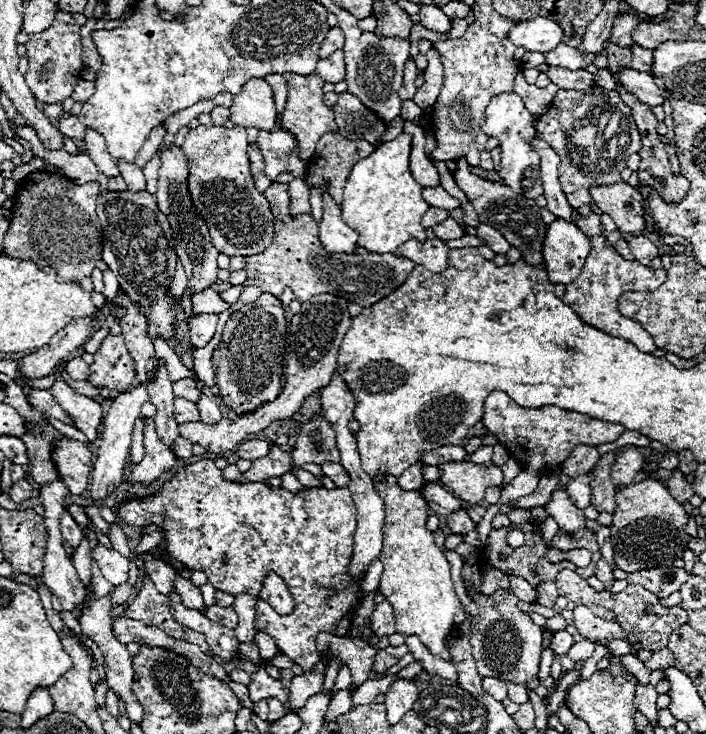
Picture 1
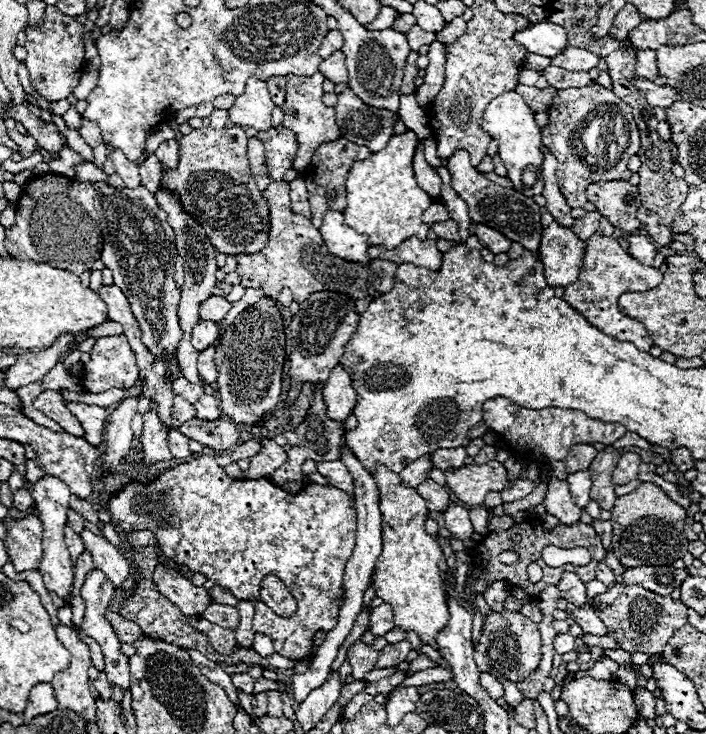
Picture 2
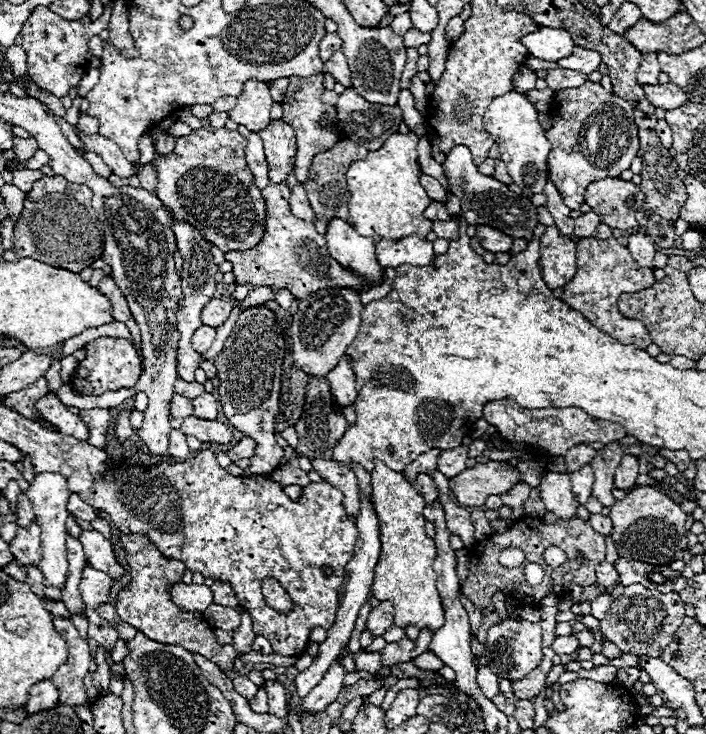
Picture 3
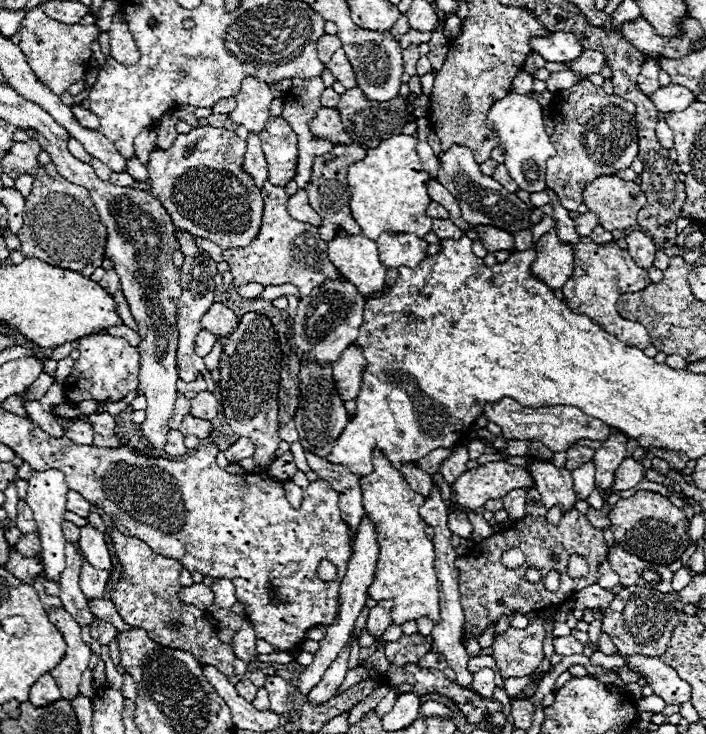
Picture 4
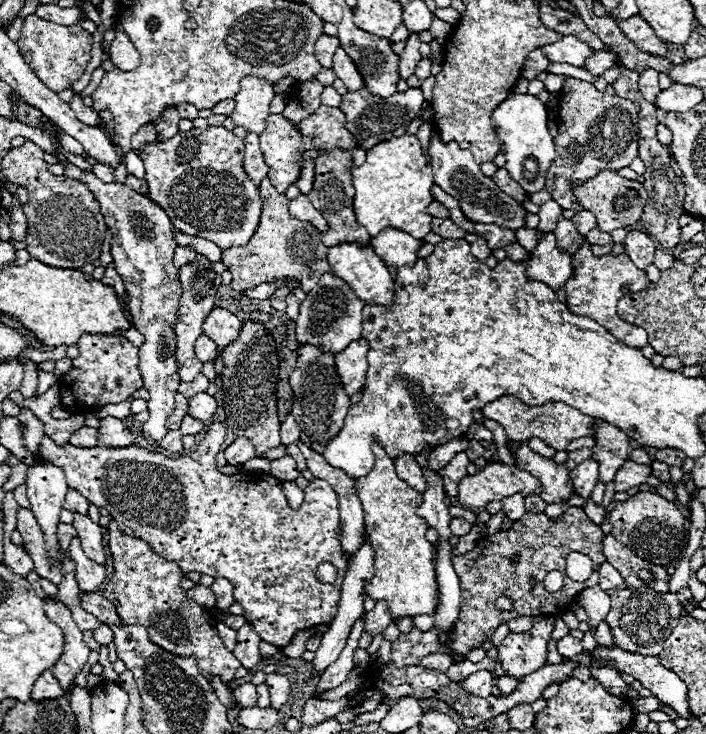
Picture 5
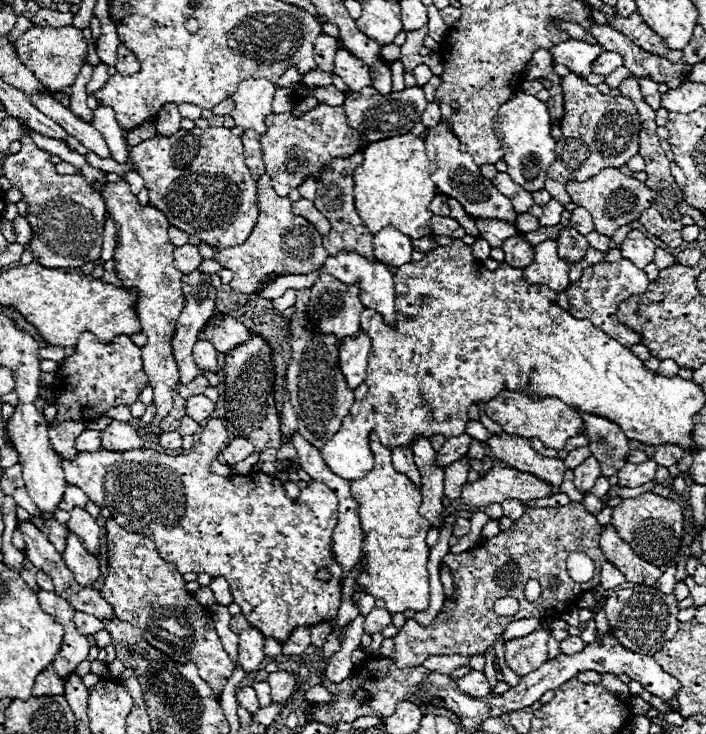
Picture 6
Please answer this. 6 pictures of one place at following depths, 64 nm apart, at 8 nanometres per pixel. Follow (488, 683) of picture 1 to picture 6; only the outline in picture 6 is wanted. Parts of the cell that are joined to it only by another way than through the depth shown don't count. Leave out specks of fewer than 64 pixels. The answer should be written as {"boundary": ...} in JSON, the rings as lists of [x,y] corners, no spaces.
{"boundary":[[[472,670],[464,678],[456,680],[456,686],[460,686],[460,690],[464,690],[464,694],[472,694],[474,698],[484,698],[484,696],[492,694],[492,686],[488,684],[484,672],[476,672],[476,670]]]}

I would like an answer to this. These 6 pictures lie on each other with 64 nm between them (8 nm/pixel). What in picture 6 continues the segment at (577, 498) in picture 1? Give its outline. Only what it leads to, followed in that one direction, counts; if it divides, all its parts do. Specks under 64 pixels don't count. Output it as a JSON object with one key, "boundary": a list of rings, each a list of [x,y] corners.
{"boundary":[[[592,456],[574,468],[574,486],[584,494],[588,494],[592,490],[594,482],[598,478],[600,478],[600,462]]]}

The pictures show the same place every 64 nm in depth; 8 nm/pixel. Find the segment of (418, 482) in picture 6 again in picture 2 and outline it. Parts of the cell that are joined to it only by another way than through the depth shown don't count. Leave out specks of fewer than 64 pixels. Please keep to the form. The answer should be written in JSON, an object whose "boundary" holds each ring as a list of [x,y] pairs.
{"boundary":[[[430,478],[426,482],[422,482],[416,490],[428,502],[428,510],[430,512],[444,512],[448,508],[448,504],[452,504],[452,498],[446,492],[446,488],[442,488],[440,484],[436,484]]]}

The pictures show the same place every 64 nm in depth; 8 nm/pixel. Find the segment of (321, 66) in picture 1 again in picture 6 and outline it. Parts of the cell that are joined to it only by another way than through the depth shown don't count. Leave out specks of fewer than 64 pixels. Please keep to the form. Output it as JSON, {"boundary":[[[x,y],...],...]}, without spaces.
{"boundary":[[[338,50],[334,56],[334,74],[340,76],[348,90],[358,92],[364,86],[370,86],[370,74],[366,70],[366,66],[354,58],[352,54],[348,54],[346,50]]]}

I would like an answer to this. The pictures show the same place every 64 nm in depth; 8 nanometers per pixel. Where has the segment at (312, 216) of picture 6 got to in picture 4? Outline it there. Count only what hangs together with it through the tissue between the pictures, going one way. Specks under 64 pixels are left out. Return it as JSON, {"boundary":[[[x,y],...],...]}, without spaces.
{"boundary":[[[298,188],[298,192],[290,196],[288,212],[290,212],[294,218],[300,218],[302,222],[308,222],[308,224],[312,224],[312,226],[320,226],[320,216],[316,214],[316,210],[310,208],[308,196],[306,196],[306,192],[304,192],[302,188]]]}

